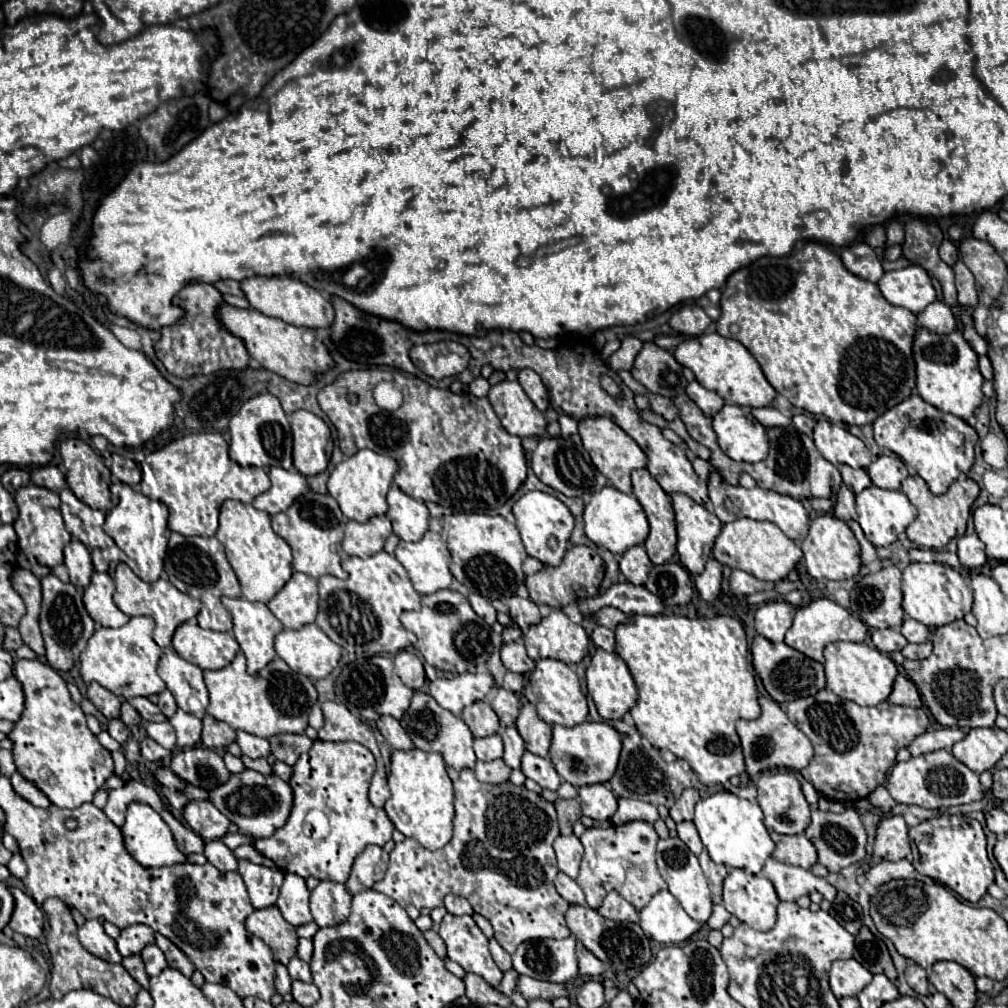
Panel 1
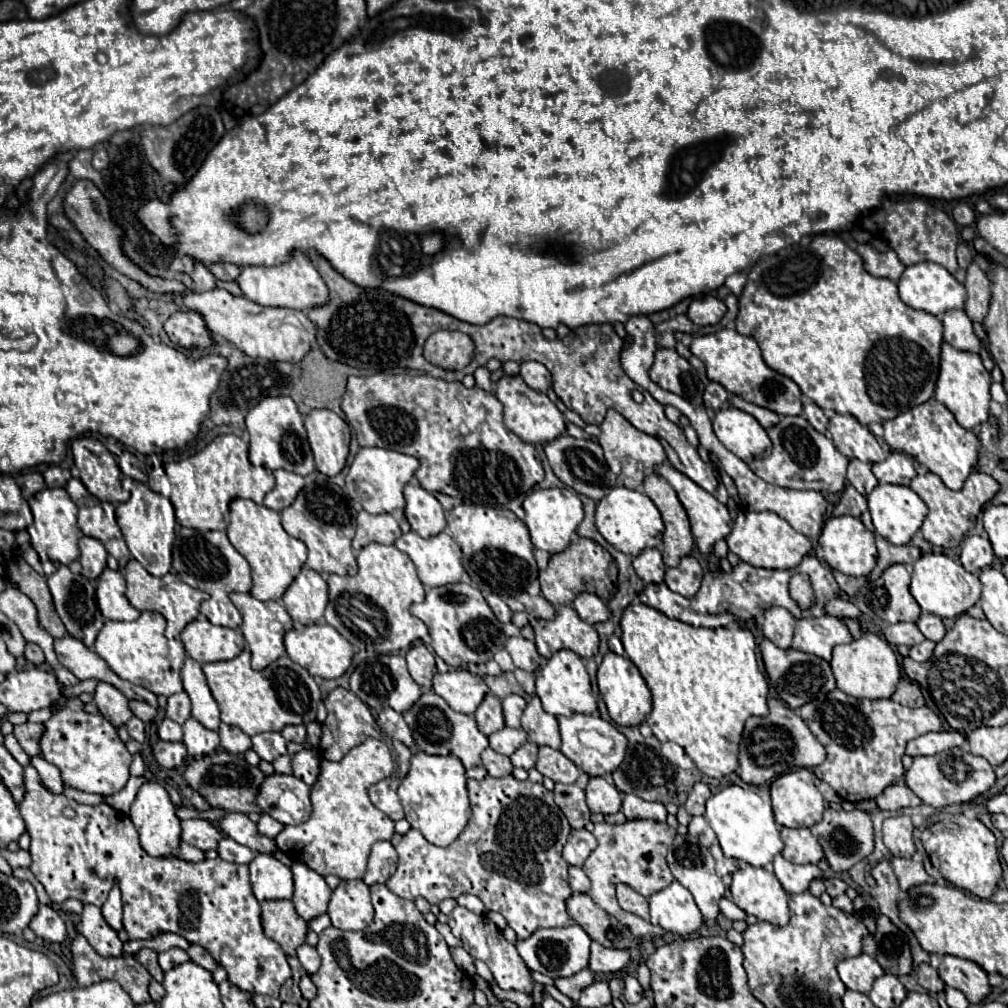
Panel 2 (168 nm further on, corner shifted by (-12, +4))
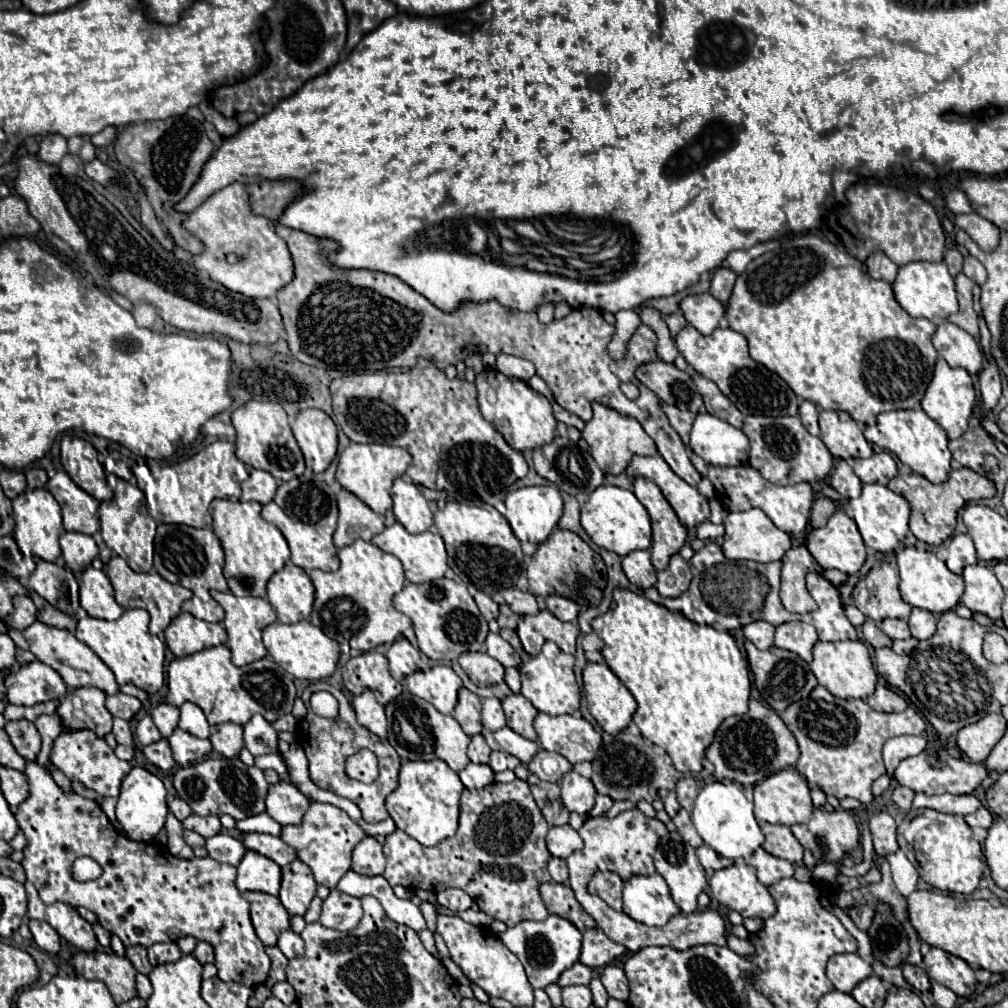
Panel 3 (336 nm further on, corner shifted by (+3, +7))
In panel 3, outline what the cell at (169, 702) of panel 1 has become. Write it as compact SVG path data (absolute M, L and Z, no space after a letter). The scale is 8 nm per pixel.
M166 702L156 706L150 716L152 716L156 728L160 730L162 738L168 738L176 730L176 726L178 726L178 708L172 708Z

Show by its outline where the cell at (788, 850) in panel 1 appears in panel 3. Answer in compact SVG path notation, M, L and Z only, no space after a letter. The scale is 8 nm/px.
M762 822L760 824L764 836L766 836L766 842L762 844L762 848L776 856L776 858L784 858L788 862L792 862L794 866L800 866L802 864L802 844L792 836L790 828L788 826L780 826L780 824L768 824L768 822Z

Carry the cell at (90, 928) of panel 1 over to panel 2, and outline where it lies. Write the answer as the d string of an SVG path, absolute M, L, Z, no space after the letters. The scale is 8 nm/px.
M85 905L81 913L81 923L77 925L77 931L85 935L85 939L91 943L91 947L105 957L119 957L123 955L123 943L117 937L117 931L107 925L107 921L101 915L101 909L95 905Z

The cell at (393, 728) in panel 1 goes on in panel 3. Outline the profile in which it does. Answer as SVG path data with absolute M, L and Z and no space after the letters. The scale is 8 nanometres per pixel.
M366 690L366 692L358 694L358 696L354 696L352 708L356 712L358 722L364 728L368 728L370 732L374 732L380 738L386 738L386 714L384 714L384 706L376 702L372 692Z

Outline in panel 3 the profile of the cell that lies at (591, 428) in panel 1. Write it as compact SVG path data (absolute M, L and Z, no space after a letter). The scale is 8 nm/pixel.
M594 402L592 410L594 410L594 416L586 424L582 436L584 436L584 440L588 442L588 446L592 450L592 458L596 460L596 464L604 472L620 474L620 472L626 470L626 464L632 460L632 456L636 456L636 454L654 456L658 452L654 440L644 432L644 428L640 426L640 422L636 418L620 414L614 408L608 408L608 406L600 404L600 402Z

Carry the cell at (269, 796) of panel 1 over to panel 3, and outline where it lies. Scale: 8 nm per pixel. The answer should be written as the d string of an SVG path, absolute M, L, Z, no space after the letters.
M278 782L266 796L266 814L282 826L300 826L308 810L308 798L292 784Z

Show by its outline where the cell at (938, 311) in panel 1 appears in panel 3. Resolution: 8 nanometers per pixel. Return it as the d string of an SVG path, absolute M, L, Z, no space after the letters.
M942 322L938 324L932 342L940 358L944 358L952 368L964 368L972 376L982 370L984 354L978 348L978 342L968 336L968 332L964 332L962 328Z

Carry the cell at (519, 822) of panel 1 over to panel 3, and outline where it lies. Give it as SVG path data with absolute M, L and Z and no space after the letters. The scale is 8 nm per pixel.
M514 780L510 784L490 784L482 790L464 790L460 798L460 826L456 836L442 840L434 848L424 848L420 842L412 840L406 832L392 832L384 844L386 870L384 878L390 886L406 886L406 888L422 888L440 892L446 888L460 888L472 896L472 900L480 906L482 912L490 914L494 920L502 920L506 926L516 926L524 920L544 920L550 912L546 910L538 886L542 882L550 882L548 876L548 848L546 848L546 832L548 824L532 800L530 788L524 780Z

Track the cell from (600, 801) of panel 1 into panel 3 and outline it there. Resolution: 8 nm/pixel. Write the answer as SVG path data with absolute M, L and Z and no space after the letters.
M574 770L562 776L560 790L562 790L562 804L570 812L586 814L594 806L594 798L596 798L594 784L588 778L576 774Z

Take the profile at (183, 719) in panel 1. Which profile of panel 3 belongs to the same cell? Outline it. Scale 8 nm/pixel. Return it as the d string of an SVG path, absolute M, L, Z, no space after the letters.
M176 728L176 732L168 738L168 742L172 746L174 760L178 766L188 766L188 764L200 762L212 752L210 740L200 740L180 728Z

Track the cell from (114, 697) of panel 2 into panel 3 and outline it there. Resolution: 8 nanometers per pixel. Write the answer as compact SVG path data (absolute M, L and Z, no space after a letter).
M70 688L56 708L64 730L92 730L104 738L112 730L112 714L104 706L106 694L100 688Z

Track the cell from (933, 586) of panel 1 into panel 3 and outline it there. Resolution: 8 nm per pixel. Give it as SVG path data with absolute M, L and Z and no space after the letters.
M910 546L910 548L900 550L896 558L898 558L898 568L900 568L900 592L902 592L904 602L916 608L930 610L934 614L948 612L960 602L965 589L962 576L950 572L948 566L942 560L938 560L932 552Z

